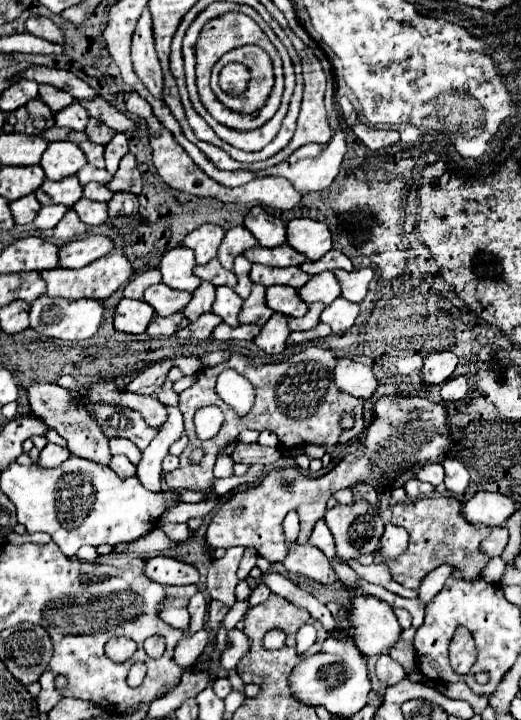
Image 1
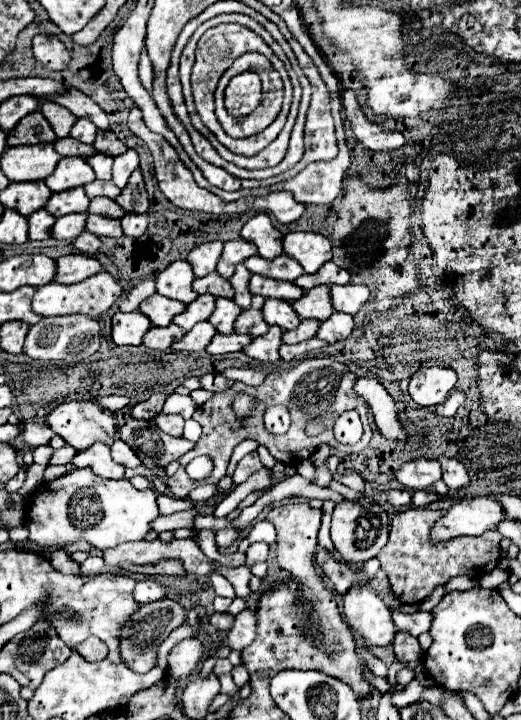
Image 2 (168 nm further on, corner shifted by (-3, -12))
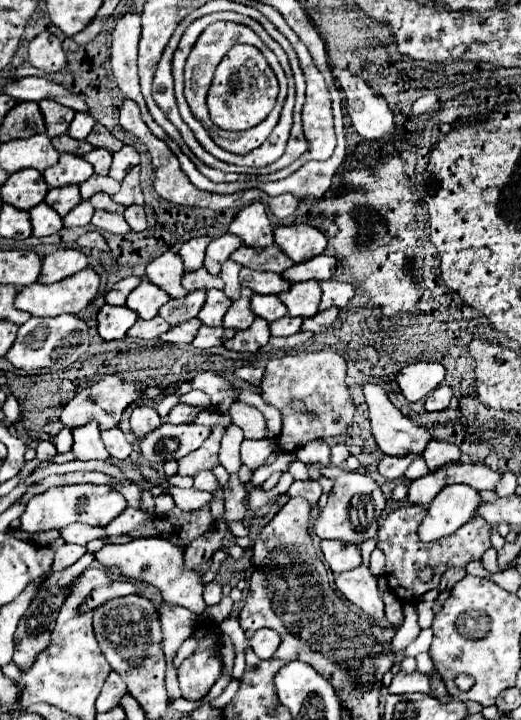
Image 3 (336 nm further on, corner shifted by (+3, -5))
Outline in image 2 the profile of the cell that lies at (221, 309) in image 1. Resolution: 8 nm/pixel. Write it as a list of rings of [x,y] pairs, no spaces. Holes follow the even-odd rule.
[[[217,298],[215,312],[209,316],[209,322],[215,326],[219,334],[231,334],[233,332],[233,322],[237,320],[241,308],[229,300],[229,298]]]

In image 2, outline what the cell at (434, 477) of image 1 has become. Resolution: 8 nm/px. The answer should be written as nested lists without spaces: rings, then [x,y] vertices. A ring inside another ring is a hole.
[[[415,458],[405,462],[397,472],[395,478],[407,490],[431,490],[431,486],[441,480],[441,466],[435,458]]]

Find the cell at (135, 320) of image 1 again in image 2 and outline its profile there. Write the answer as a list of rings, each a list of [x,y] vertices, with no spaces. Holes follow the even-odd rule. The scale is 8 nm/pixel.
[[[117,312],[113,316],[111,338],[117,346],[139,346],[149,328],[151,328],[151,320],[141,312],[133,312],[133,314]]]

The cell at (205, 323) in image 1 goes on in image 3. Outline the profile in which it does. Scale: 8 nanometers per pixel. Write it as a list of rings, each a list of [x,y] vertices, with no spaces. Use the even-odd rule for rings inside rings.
[[[195,317],[195,319],[189,319],[189,321],[185,321],[185,323],[169,329],[167,333],[161,335],[161,339],[163,341],[169,341],[169,343],[185,345],[185,343],[191,343],[193,341],[193,337],[197,335],[199,327],[201,327],[201,321],[197,321],[197,317]]]

